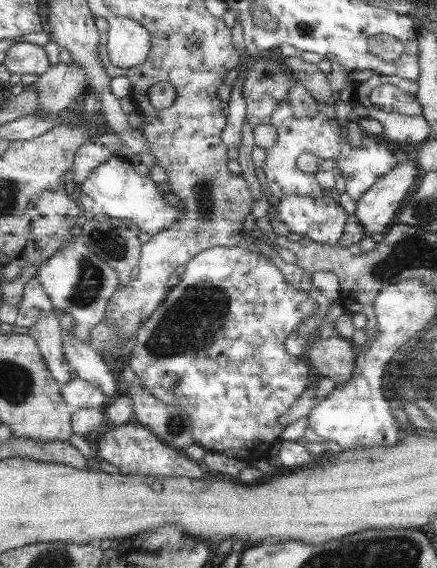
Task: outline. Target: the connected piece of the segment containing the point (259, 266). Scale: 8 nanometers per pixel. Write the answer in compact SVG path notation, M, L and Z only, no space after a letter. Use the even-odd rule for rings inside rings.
M242 246L236 247L211 247L198 256L193 257L186 265L185 272L178 279L178 283L170 289L164 303L140 326L136 333L133 343L129 347L129 353L126 357L127 363L136 373L138 380L143 383L143 387L150 393L155 394L157 398L169 404L180 405L189 413L193 414L196 419L194 423L193 434L195 435L198 445L204 446L209 451L233 457L249 464L262 465L267 459L267 453L270 447L278 441L277 437L282 433L283 427L277 420L286 413L286 410L296 401L296 398L302 393L302 390L310 384L313 374L310 367L303 357L294 357L286 353L283 347L284 339L289 333L294 331L299 321L309 316L315 303L313 299L305 296L303 291L288 285L283 278L282 272L272 264L270 258L264 254L258 255L257 252L248 251ZM164 373L176 374L178 377L178 387L174 391L162 387L162 379L166 377Z

